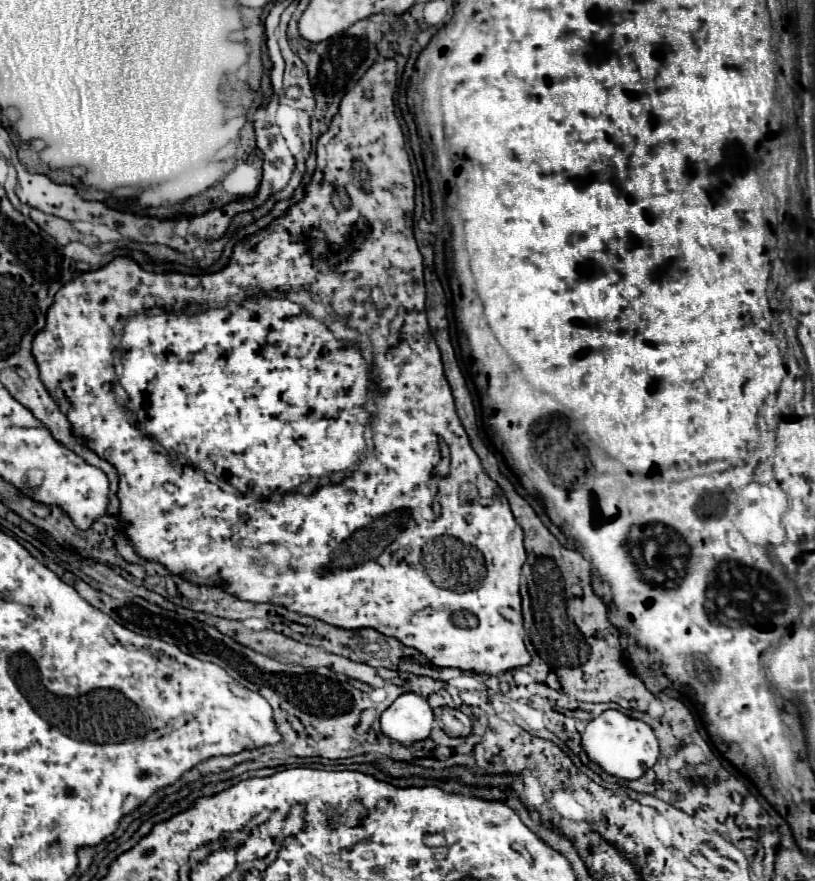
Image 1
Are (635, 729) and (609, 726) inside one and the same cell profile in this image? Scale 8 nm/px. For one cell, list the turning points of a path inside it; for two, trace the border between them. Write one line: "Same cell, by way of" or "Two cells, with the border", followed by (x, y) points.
Same cell, by way of (621, 730)

